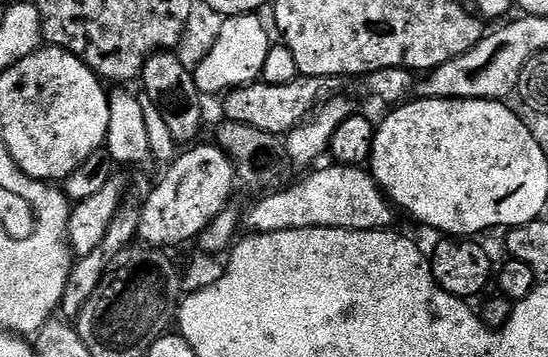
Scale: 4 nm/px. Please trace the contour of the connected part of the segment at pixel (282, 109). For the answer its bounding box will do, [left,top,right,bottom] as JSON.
[223,77,332,136]

